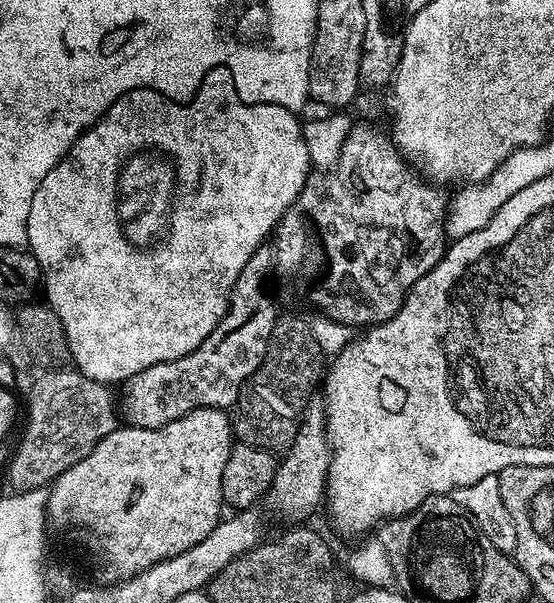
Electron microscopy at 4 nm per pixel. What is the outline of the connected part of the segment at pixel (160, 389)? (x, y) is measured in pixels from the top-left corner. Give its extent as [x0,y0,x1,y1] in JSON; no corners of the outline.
[111,341,241,429]

